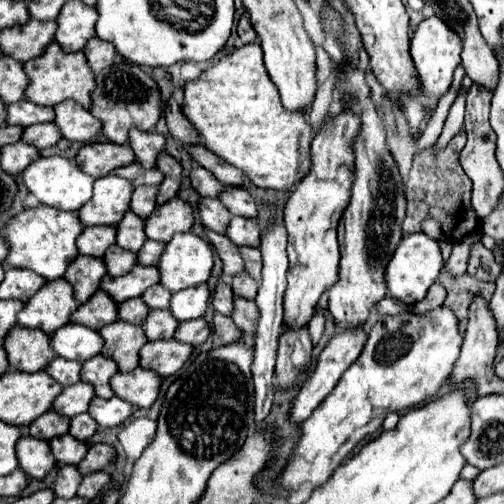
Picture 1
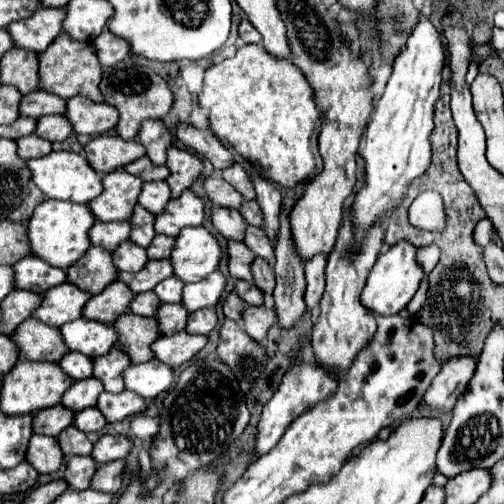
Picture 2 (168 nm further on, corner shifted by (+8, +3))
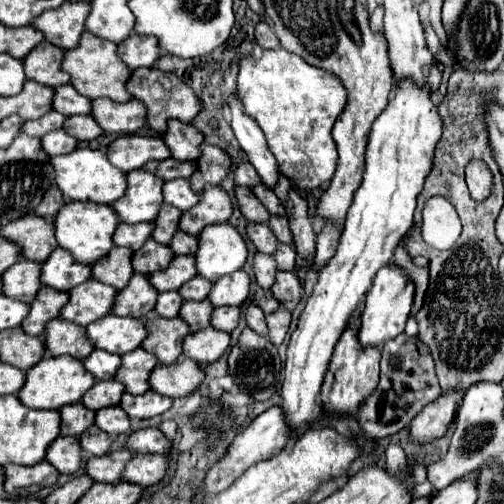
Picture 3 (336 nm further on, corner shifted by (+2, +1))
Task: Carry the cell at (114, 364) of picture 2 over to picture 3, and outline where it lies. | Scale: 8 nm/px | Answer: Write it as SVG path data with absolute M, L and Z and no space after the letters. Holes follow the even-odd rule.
M138 347L122 355L122 365L118 367L114 379L126 387L126 393L142 395L148 391L148 375L156 365L158 359Z

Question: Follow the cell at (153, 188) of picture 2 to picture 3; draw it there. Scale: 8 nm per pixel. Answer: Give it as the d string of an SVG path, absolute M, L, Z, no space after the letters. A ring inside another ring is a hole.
M172 179L172 181L166 181L164 187L162 187L162 195L164 195L164 203L168 203L168 205L180 209L180 211L188 211L200 199L200 195L196 195L190 189L188 179Z

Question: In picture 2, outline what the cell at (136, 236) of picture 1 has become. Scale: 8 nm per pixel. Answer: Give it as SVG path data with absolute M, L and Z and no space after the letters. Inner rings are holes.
M136 205L134 209L134 215L130 219L132 223L132 235L130 235L130 241L134 241L136 245L140 247L148 247L152 243L152 239L156 237L156 231L154 231L154 221L156 221L156 215L142 209L140 205Z

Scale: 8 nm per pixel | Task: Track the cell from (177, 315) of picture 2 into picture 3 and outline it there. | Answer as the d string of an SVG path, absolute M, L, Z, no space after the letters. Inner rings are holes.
M184 301L178 317L190 327L190 331L200 331L210 325L210 301Z

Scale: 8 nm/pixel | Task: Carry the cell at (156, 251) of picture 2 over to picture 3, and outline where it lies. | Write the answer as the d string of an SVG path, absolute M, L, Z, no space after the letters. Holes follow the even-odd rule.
M176 231L170 241L170 249L174 251L174 255L194 255L194 251L198 249L196 239L198 237L194 237L194 235L186 235L182 231Z

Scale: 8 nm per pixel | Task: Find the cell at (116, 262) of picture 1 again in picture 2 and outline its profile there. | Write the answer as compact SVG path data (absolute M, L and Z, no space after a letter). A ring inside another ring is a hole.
M124 241L116 251L112 251L114 255L114 265L120 269L120 271L140 271L146 263L148 263L148 255L146 255L146 249L132 243L132 241Z

